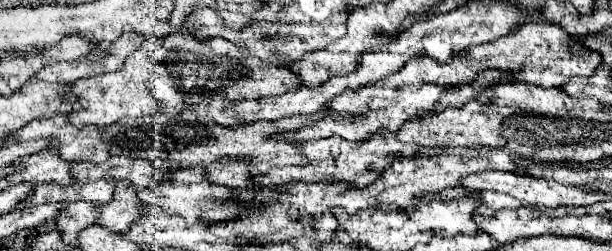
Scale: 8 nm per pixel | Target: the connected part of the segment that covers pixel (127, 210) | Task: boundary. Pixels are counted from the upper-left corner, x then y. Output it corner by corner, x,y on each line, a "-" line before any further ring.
117,181
113,199
101,207
95,223
113,233
125,233
129,225
141,217
141,207
137,207
135,193
137,191
129,187
129,181

